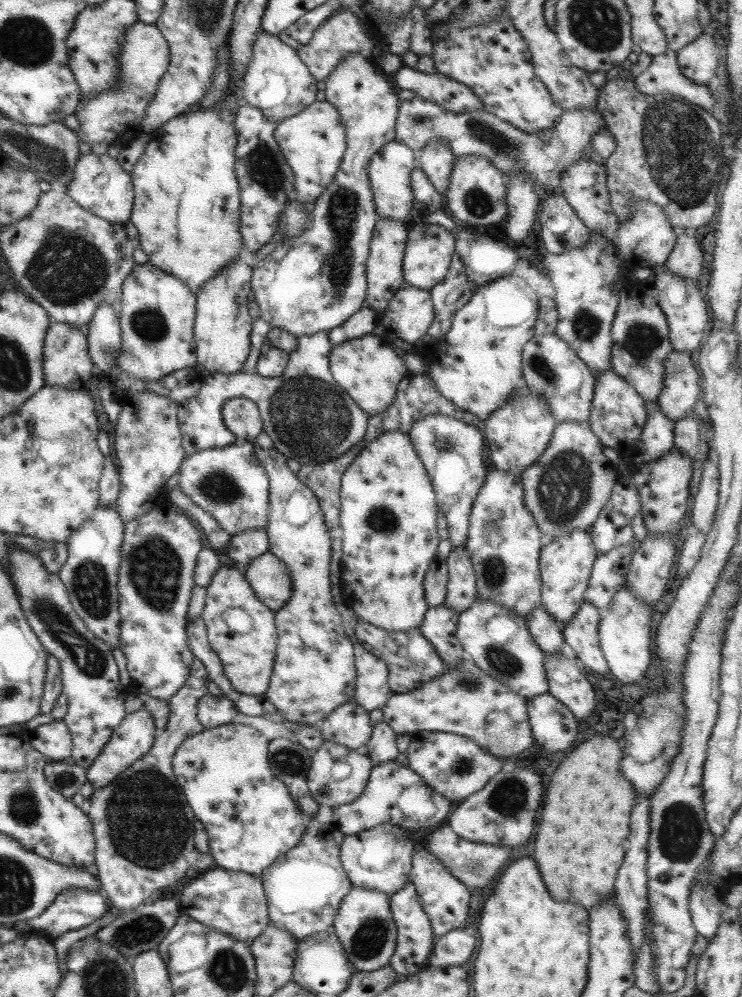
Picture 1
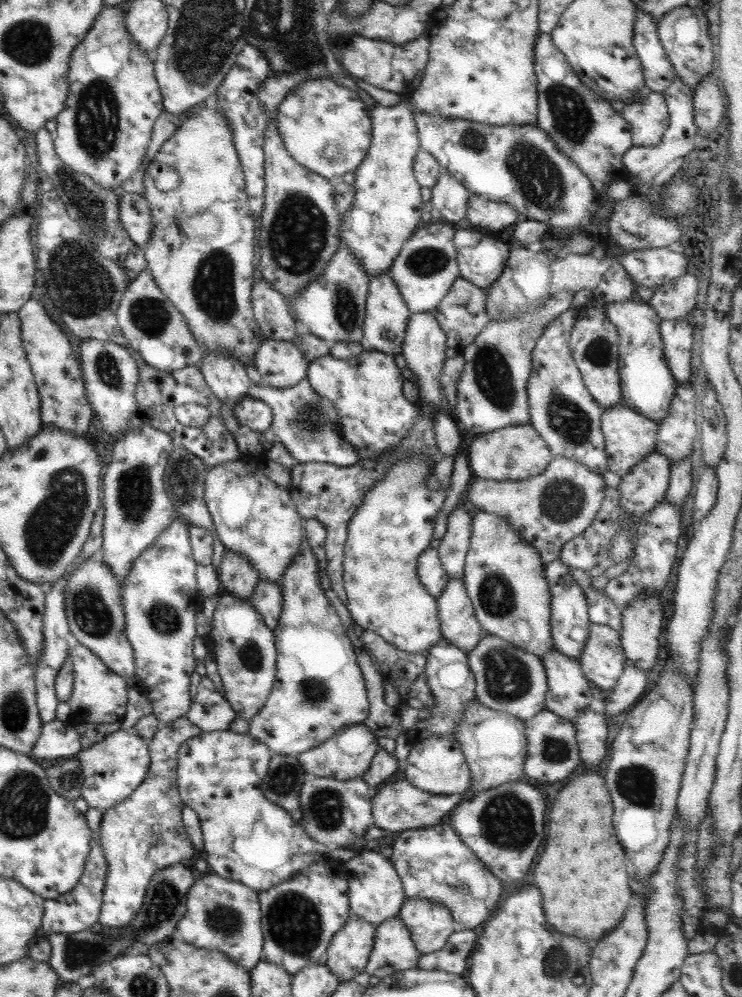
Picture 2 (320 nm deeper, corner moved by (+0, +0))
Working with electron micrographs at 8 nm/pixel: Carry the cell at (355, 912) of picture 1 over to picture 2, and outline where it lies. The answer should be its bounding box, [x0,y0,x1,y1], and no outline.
[325,918,376,981]

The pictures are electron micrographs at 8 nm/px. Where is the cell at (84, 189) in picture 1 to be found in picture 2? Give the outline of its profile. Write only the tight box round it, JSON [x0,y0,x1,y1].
[119,191,153,249]

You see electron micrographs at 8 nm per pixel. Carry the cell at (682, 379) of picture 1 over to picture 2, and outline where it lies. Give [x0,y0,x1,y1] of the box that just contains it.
[655,386,700,463]

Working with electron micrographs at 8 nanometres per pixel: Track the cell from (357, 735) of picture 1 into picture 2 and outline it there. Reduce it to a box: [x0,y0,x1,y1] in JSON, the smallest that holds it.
[297,730,378,780]

